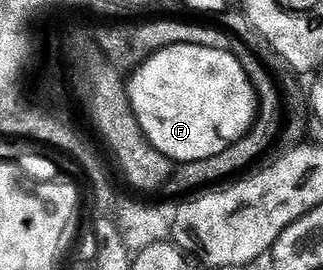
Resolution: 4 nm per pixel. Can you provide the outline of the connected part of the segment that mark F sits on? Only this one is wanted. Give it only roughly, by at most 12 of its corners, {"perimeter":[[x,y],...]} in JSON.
{"perimeter":[[152,53],[126,81],[147,141],[180,165],[255,120],[239,59]]}

